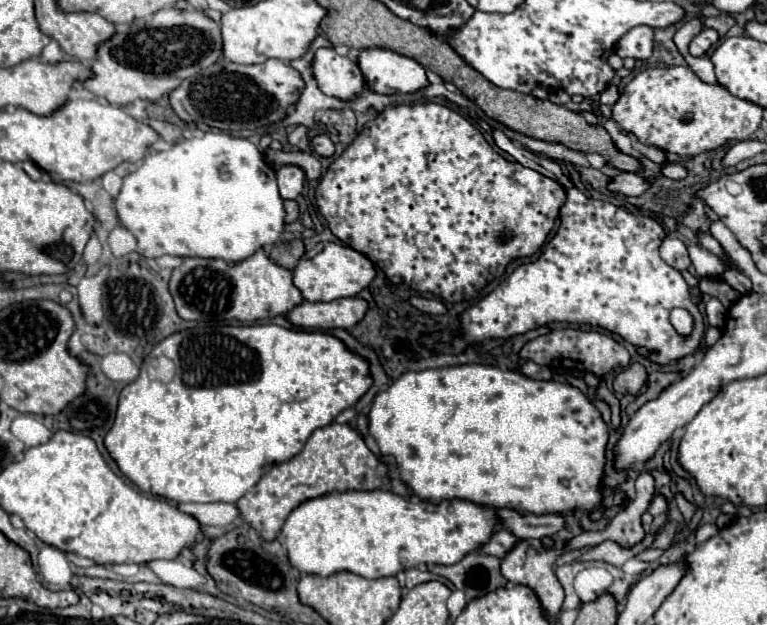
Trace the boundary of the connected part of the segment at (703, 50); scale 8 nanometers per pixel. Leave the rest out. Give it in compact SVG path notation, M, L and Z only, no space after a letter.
M703 28L695 38L693 42L689 44L689 52L693 56L705 56L717 42L719 42L719 32L713 30L713 28Z

